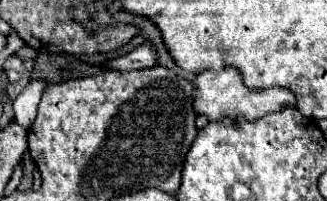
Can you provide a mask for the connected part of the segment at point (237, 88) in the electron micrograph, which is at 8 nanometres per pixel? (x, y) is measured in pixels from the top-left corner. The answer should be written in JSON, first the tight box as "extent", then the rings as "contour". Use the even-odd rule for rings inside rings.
{"extent":[192,67,296,123],"contour":[[[224,67],[220,71],[202,71],[196,75],[196,79],[192,83],[196,85],[196,97],[192,99],[192,105],[198,115],[206,115],[208,121],[212,121],[212,123],[222,121],[224,117],[230,117],[230,119],[244,117],[246,121],[256,121],[256,119],[260,119],[268,113],[280,111],[284,107],[294,107],[294,103],[296,103],[296,97],[288,89],[276,87],[276,89],[252,91],[252,89],[244,87],[242,77],[234,67]]]}

